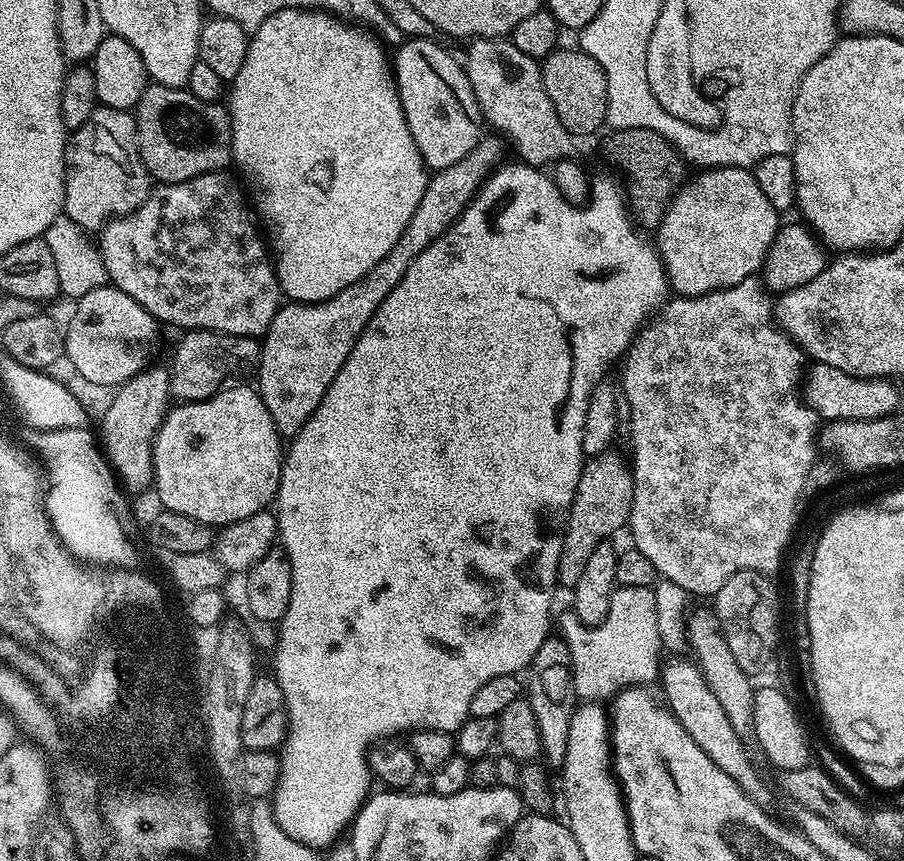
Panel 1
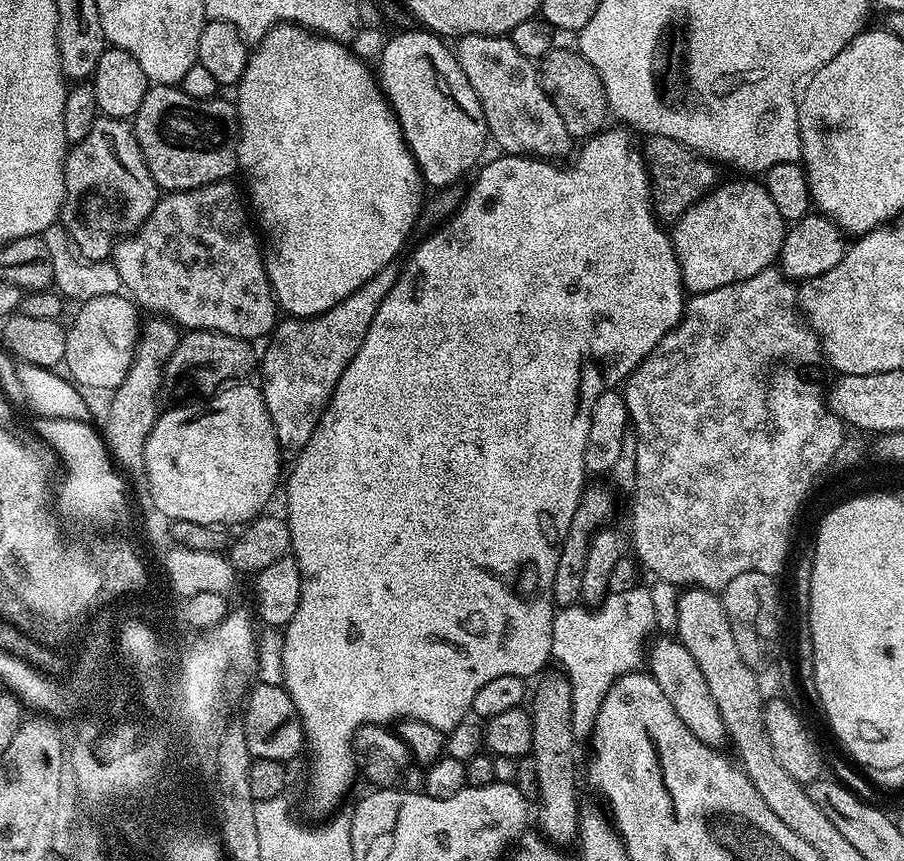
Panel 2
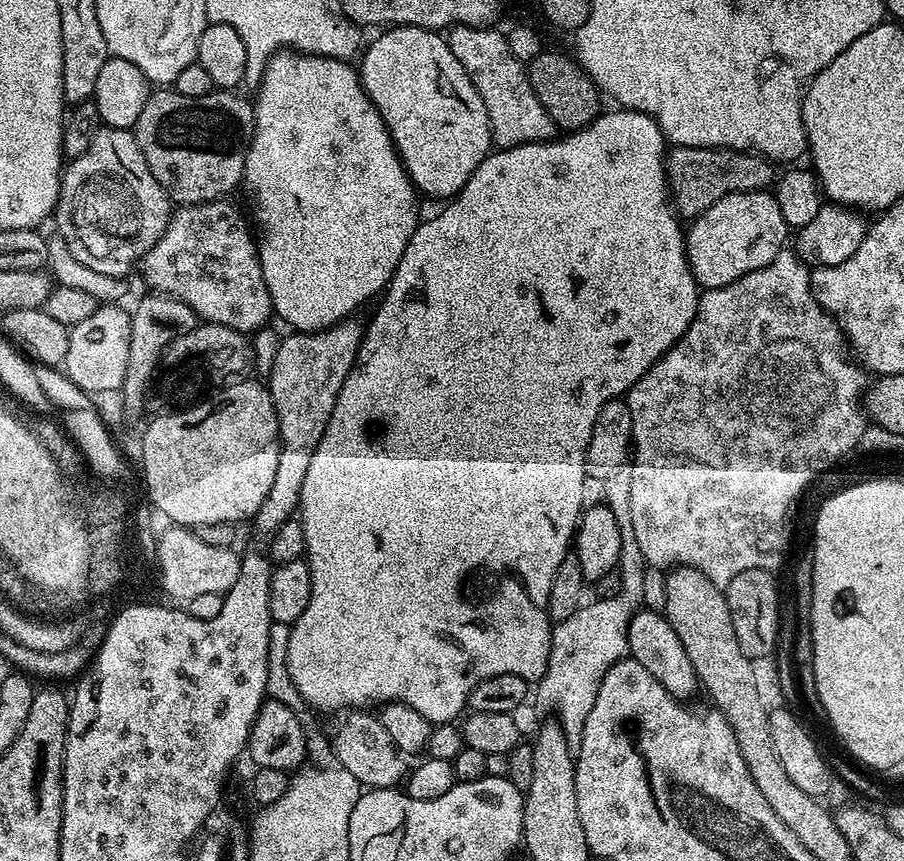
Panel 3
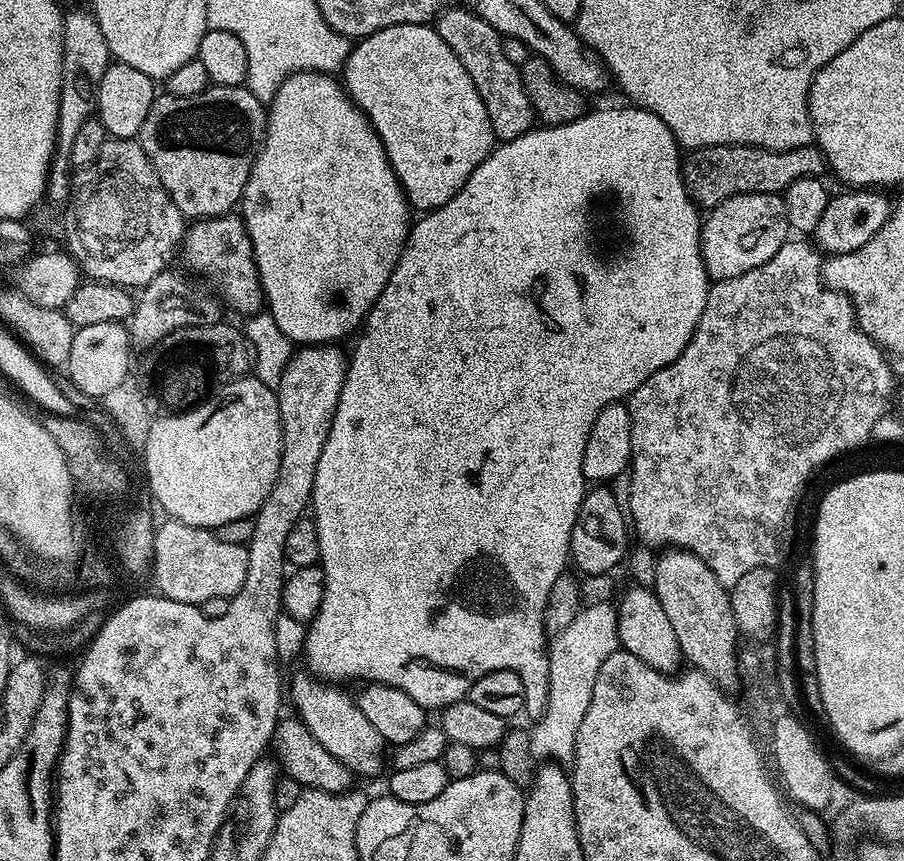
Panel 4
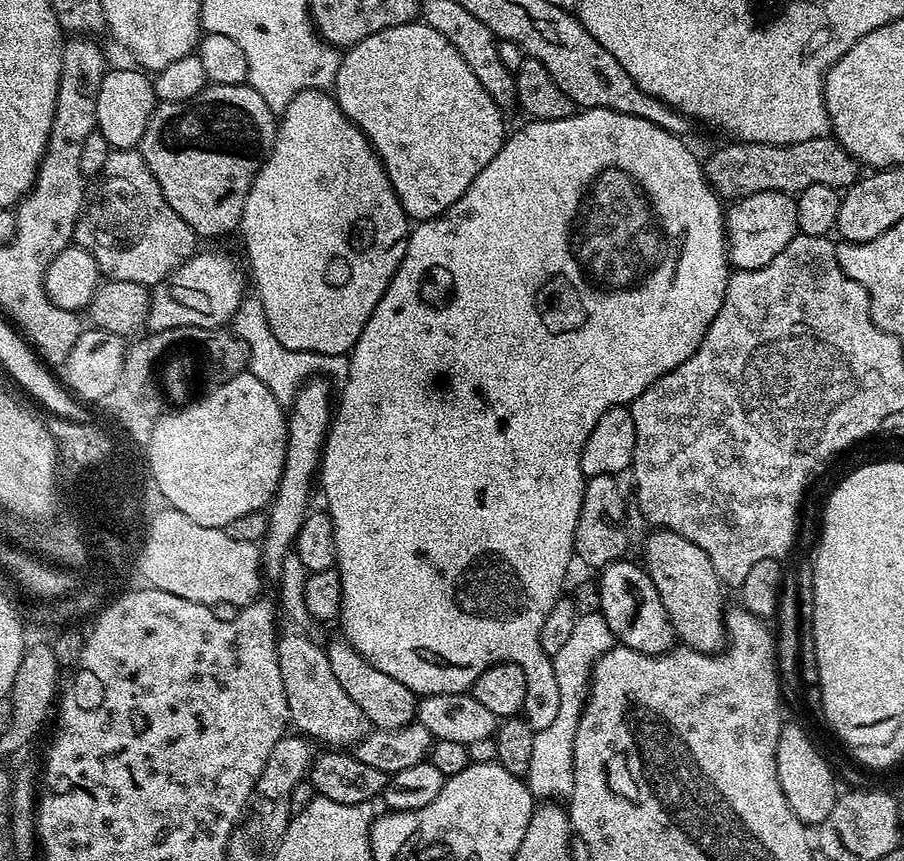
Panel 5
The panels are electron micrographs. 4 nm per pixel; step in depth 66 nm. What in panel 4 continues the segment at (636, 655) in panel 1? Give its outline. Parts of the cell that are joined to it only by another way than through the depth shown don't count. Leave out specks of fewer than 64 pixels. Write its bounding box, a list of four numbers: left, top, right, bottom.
[530,603,619,765]

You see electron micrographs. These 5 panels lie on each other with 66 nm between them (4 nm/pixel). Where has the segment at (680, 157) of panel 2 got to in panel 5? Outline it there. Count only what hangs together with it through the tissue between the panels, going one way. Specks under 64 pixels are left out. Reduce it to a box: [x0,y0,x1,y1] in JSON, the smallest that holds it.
[703,135,858,202]

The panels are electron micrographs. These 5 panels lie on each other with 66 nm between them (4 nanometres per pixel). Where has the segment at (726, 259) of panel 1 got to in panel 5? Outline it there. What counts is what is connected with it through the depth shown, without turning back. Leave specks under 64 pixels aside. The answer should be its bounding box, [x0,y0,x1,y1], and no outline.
[724,192,798,270]

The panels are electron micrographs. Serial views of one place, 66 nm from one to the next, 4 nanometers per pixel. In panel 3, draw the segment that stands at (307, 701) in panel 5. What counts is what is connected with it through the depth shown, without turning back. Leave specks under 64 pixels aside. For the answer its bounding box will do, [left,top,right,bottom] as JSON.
[330,710,409,788]

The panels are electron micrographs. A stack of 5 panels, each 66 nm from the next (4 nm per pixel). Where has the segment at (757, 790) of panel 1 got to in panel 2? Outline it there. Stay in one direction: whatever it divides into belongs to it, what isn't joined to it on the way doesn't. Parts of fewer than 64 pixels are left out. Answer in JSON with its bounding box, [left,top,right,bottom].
[646,635,728,748]

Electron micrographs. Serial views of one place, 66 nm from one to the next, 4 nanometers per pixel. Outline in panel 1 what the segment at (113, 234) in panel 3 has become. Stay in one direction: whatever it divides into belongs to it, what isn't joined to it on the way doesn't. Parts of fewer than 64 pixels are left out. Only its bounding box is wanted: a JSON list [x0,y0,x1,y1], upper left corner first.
[63,106,150,234]

